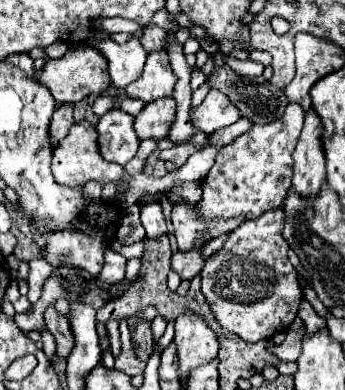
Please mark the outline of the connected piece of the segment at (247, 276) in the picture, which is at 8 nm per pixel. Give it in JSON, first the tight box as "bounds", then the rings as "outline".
{"bounds":[201,207,303,341],"outline":[[[281,207],[273,211],[265,211],[265,215],[245,221],[241,227],[229,233],[229,239],[223,243],[219,251],[215,251],[207,261],[201,271],[203,277],[203,295],[215,313],[215,319],[223,329],[233,329],[235,335],[239,335],[245,341],[261,341],[261,339],[271,339],[279,331],[287,331],[293,319],[297,317],[299,303],[303,299],[303,291],[297,279],[297,271],[291,265],[287,251],[289,245],[283,239],[283,221],[285,221],[285,211]]]}

